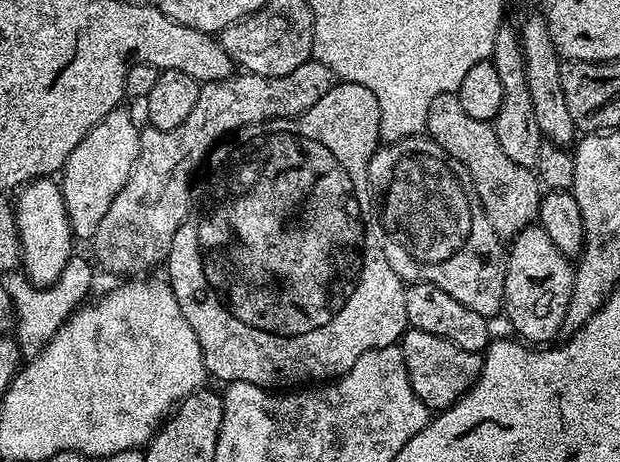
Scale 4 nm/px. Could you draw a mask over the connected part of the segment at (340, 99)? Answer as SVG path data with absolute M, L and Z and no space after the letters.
M338 81L327 92L327 96L323 96L311 108L307 108L307 112L303 112L294 118L272 118L270 122L257 122L254 126L244 126L242 130L236 131L224 144L214 145L207 158L209 175L205 178L205 187L198 194L196 191L192 195L189 215L183 220L179 232L175 232L175 240L169 249L167 259L169 275L167 275L167 281L173 290L175 300L179 300L179 308L183 312L183 316L187 316L187 324L191 324L191 328L195 331L195 336L199 336L199 348L203 352L206 371L212 377L214 374L221 381L221 384L246 382L247 384L255 384L256 386L264 386L266 388L297 388L302 384L325 384L330 380L336 380L341 375L346 374L351 368L351 364L355 364L355 360L359 360L359 356L363 356L363 352L371 352L375 348L396 346L400 343L401 335L405 333L409 326L407 300L405 299L407 286L395 272L395 268L391 268L391 264L385 259L385 252L381 248L381 238L379 237L379 222L375 217L375 199L369 188L369 161L381 141L381 113L379 112L379 100L375 100L375 92L371 92L371 88L367 88L363 84Z

